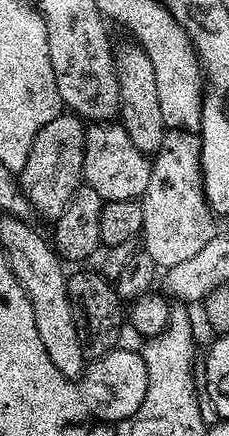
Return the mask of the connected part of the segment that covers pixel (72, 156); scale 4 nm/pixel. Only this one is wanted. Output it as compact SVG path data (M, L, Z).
M61 114L43 126L37 138L33 138L29 158L25 158L25 166L17 173L17 179L36 213L57 218L65 206L69 206L69 198L73 198L73 194L83 184L86 133L84 121L80 117Z

